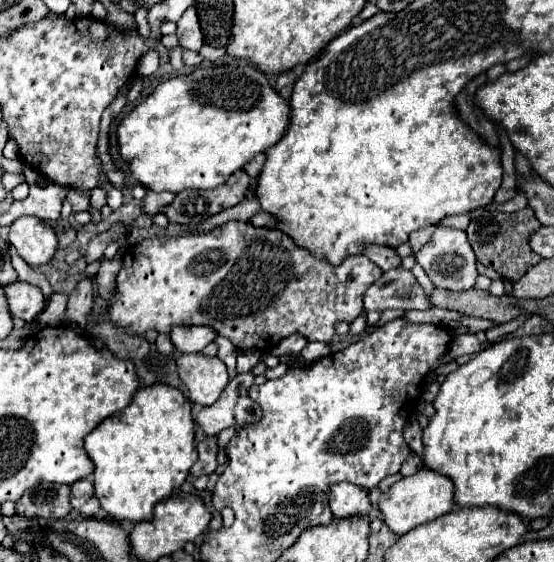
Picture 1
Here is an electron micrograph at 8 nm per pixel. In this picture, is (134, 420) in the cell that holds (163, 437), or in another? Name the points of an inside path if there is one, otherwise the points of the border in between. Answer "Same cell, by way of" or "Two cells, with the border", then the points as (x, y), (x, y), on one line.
Same cell, by way of (164, 427)

